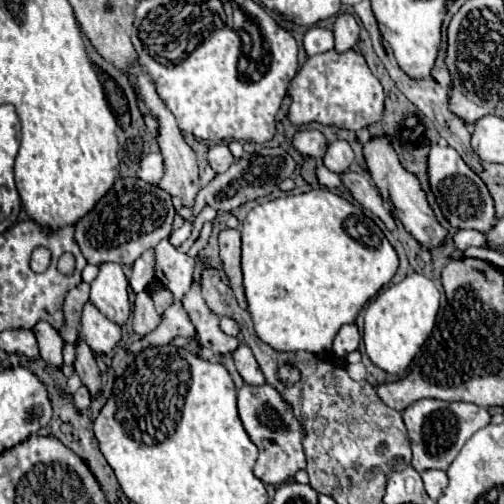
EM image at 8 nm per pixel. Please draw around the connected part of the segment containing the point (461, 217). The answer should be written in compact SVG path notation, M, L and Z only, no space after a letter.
M433 145L429 151L429 181L431 189L441 205L443 215L457 229L477 229L487 231L489 225L495 221L495 207L493 199L487 193L485 183L465 165L461 155L447 145Z

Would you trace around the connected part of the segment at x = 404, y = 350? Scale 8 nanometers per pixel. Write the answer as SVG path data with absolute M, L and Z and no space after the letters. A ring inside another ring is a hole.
M409 273L401 283L389 285L369 303L365 311L363 343L369 359L387 373L401 373L417 355L433 331L439 311L439 291L435 283L419 273Z

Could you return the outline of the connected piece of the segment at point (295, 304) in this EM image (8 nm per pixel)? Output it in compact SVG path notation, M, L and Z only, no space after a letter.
M313 189L309 193L301 193L301 195L287 195L287 197L279 197L267 203L259 203L255 205L249 215L243 221L243 229L241 229L241 241L243 241L243 283L245 283L245 295L247 295L247 303L249 303L249 313L257 331L257 337L261 341L265 341L267 345L271 345L277 351L309 351L309 353L321 353L321 351L329 351L331 343L337 335L337 331L347 325L347 323L355 323L361 307L377 295L377 291L381 287L385 287L397 267L399 267L399 259L395 249L391 247L391 243L387 241L387 237L383 235L383 231L373 223L373 219L369 219L359 207L355 207L353 203L349 203L347 199L343 199L341 195L329 191L329 189Z

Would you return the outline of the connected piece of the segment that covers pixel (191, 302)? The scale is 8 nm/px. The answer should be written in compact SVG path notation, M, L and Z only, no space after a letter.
M193 281L191 289L185 293L185 297L181 299L185 311L189 313L189 319L193 321L195 329L197 329L197 337L199 337L199 343L207 349L211 349L215 355L223 355L223 353L233 353L239 345L237 337L229 337L221 331L219 327L219 321L221 317L215 315L203 295L201 295L201 283L199 281Z

